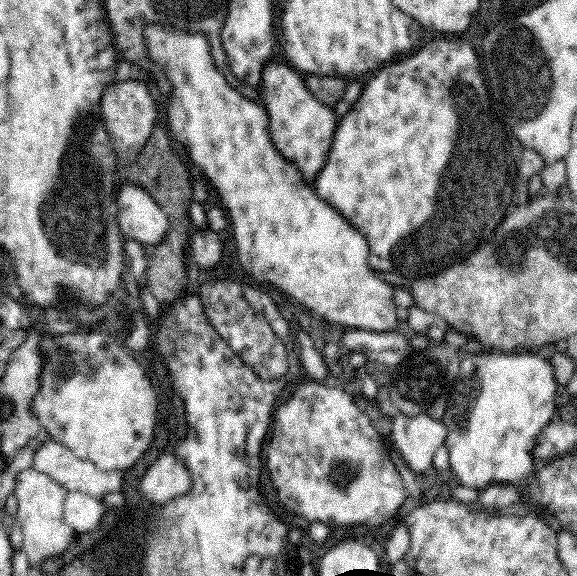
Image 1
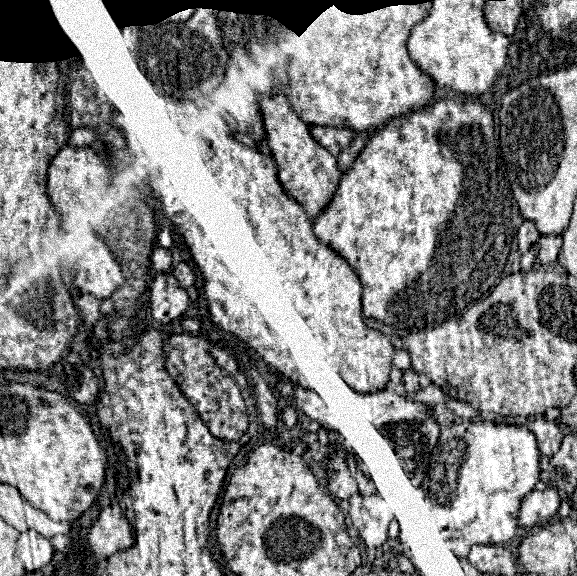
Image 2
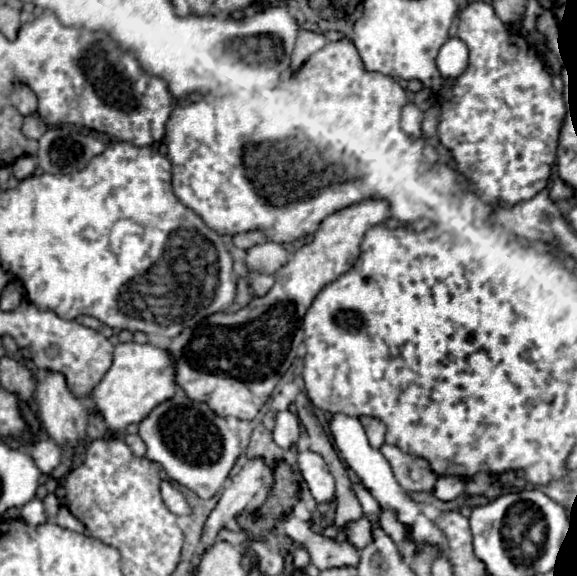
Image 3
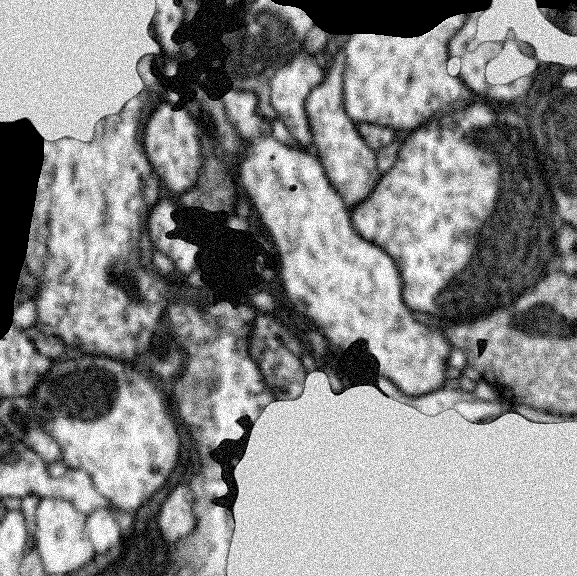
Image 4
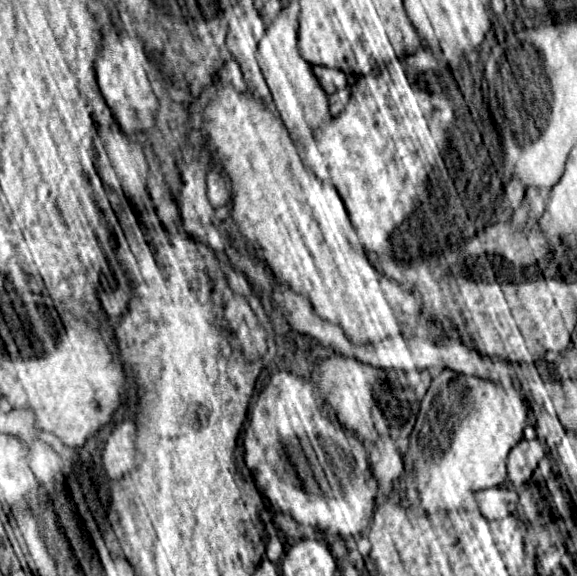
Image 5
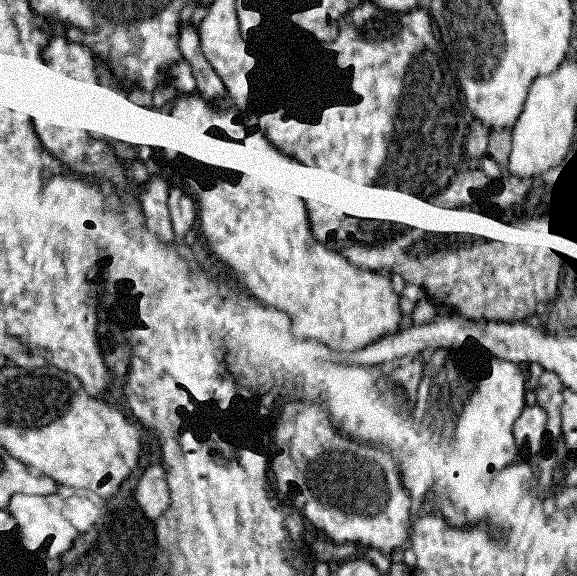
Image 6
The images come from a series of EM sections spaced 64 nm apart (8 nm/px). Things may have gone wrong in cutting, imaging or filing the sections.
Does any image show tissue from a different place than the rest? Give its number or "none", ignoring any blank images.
3

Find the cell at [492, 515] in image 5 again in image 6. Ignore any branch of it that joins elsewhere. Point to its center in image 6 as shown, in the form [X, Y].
[514, 482]

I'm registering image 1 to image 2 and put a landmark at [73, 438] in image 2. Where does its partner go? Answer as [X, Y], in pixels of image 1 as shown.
[122, 384]

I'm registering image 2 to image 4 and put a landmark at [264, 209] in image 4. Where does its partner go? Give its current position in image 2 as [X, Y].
[189, 227]

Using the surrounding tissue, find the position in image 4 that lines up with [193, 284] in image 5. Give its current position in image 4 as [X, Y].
[244, 344]

